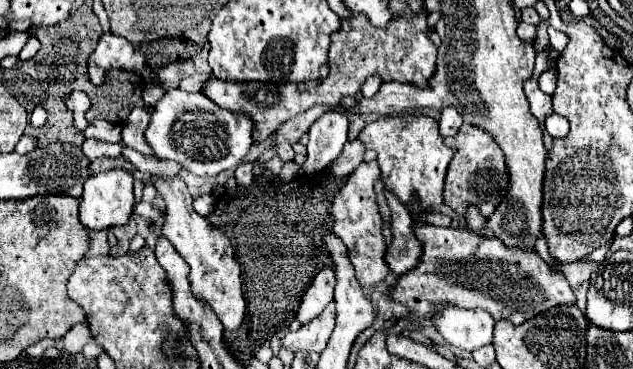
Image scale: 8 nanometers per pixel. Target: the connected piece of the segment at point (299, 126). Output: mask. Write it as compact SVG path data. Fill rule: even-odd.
M314 106L308 112L302 112L298 116L294 116L292 120L284 122L284 126L280 126L280 130L276 130L276 134L270 136L280 160L284 160L284 162L286 160L294 160L292 144L298 142L308 132L312 122L316 118L320 118L320 114L324 114L326 110L332 110L332 108L330 106Z

